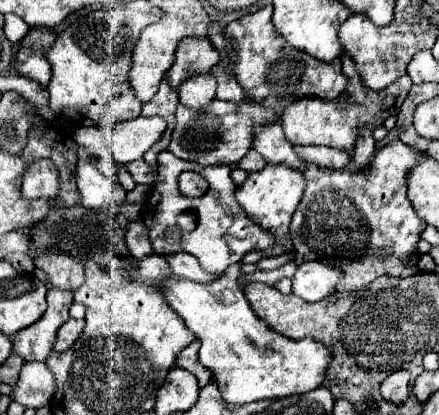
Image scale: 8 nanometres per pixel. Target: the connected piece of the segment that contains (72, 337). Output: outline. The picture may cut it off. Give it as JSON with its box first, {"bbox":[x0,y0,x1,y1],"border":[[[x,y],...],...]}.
{"bbox":[54,319,84,351],"border":[[[68,319],[56,333],[54,351],[66,351],[72,347],[72,343],[80,337],[84,329],[84,319]]]}

